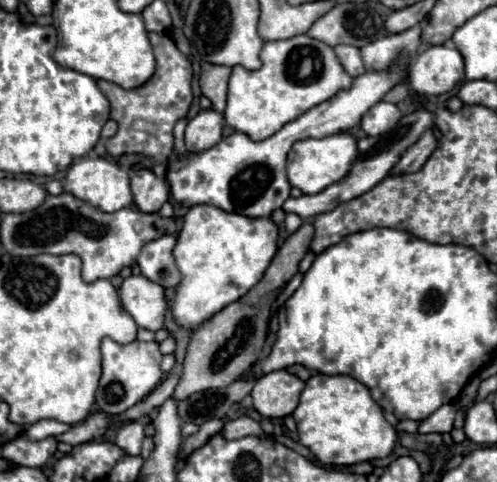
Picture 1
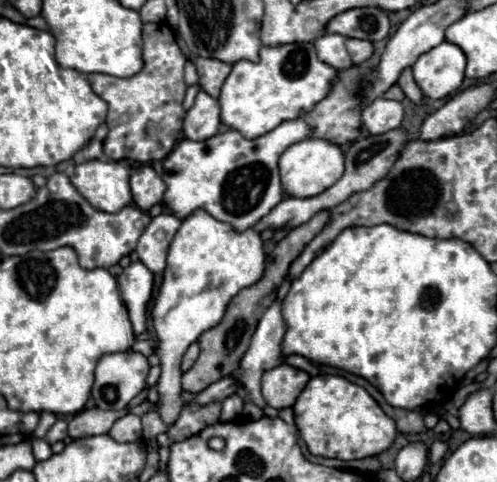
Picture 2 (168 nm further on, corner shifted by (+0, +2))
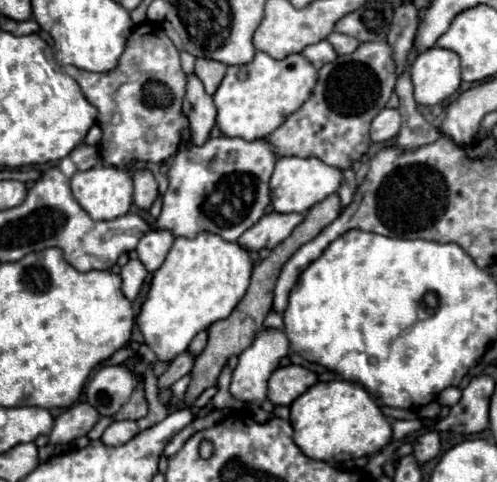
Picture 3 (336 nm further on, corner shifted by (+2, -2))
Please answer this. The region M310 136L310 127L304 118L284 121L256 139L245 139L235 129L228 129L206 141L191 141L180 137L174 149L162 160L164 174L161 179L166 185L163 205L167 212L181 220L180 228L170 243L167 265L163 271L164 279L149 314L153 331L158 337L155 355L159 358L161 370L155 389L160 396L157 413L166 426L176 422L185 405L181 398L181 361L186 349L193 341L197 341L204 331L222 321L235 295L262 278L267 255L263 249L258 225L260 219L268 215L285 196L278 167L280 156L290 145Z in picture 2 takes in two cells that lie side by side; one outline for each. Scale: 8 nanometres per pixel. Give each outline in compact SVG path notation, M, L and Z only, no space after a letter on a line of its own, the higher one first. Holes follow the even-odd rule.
M298 118L284 121L272 131L260 135L256 139L245 139L235 129L228 129L221 134L217 133L206 141L191 141L188 138L180 137L174 149L162 160L164 174L161 179L166 185L163 205L167 212L177 216L177 219L180 220L186 219L196 210L204 210L214 219L228 223L236 232L258 227L260 219L264 215L268 215L285 196L278 167L280 156L290 145L310 136L309 124L305 123L304 118Z
M196 210L192 215L181 220L180 228L170 243L167 265L163 271L164 279L162 279L154 307L149 314L153 331L158 337L155 355L159 358L161 370L155 389L160 396L160 400L157 402L159 406L157 413L160 414L160 418L166 423L166 426L176 422L185 405L181 398L183 391L181 361L186 349L193 341L197 341L204 331L208 331L222 321L226 309L235 295L262 278L265 260L267 260L267 255L263 249L263 240L258 227L236 232L228 223L214 219L204 210Z

